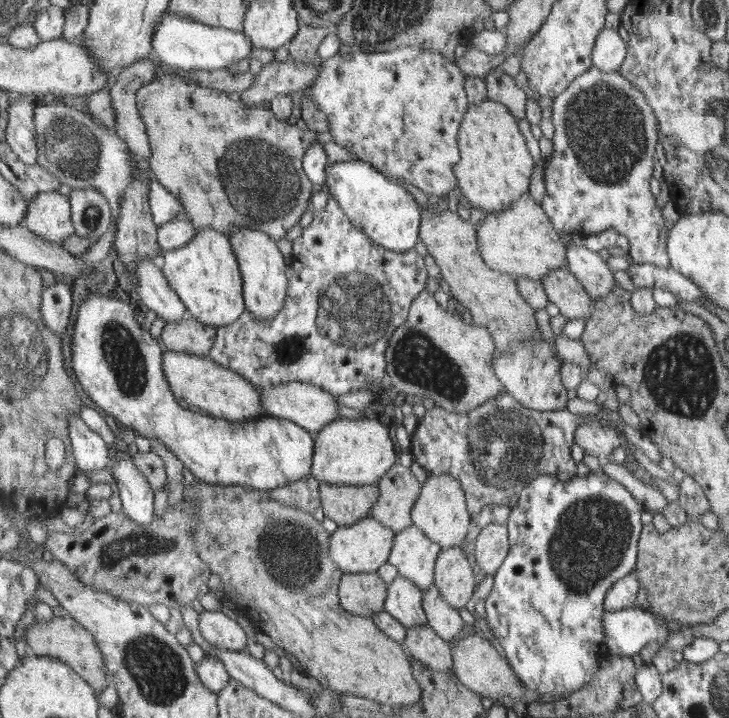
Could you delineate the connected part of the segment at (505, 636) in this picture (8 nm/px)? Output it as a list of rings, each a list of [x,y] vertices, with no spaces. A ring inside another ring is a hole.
[[[601,473],[586,474],[584,477],[572,477],[569,481],[561,481],[555,475],[544,475],[530,482],[524,492],[521,493],[520,501],[512,508],[508,520],[511,549],[501,569],[494,575],[494,588],[485,601],[486,623],[490,632],[504,649],[506,658],[510,661],[517,676],[535,692],[548,692],[555,696],[568,696],[571,692],[576,693],[584,688],[600,669],[601,648],[607,652],[606,646],[606,607],[605,602],[612,587],[623,578],[633,574],[636,570],[639,554],[639,536],[643,530],[641,524],[641,512],[643,509],[639,502],[633,498],[631,492],[619,484],[617,480]]]

